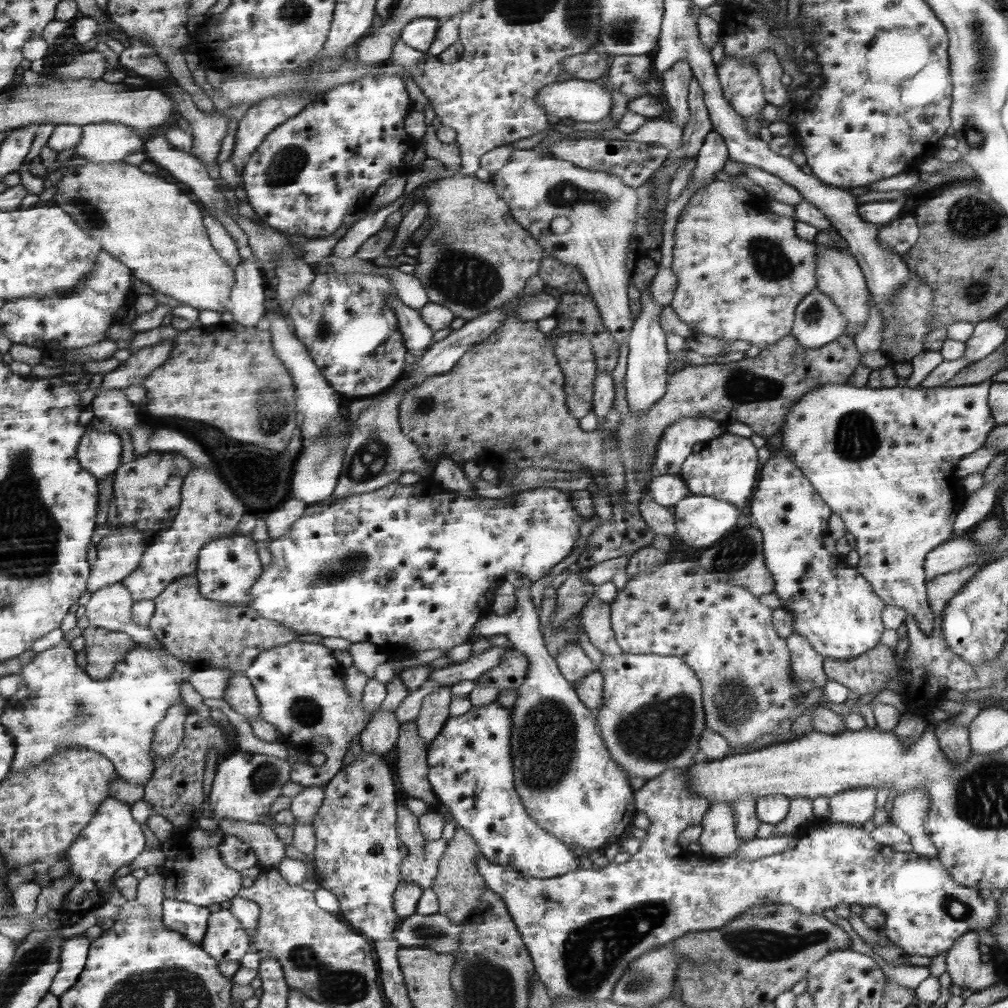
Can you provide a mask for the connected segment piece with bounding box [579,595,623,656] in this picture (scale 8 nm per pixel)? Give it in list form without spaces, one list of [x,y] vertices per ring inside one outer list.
[[[594,595],[581,607],[581,627],[587,640],[603,655],[615,656],[623,653],[614,639],[609,621],[610,605]]]

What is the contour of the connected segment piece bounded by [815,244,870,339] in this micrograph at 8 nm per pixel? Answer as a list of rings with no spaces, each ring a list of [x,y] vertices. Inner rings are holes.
[[[819,244],[817,246],[818,259],[816,260],[815,290],[825,293],[839,305],[840,312],[844,315],[844,320],[847,320],[847,326],[845,326],[843,334],[854,339],[863,330],[869,316],[867,298],[870,294],[868,293],[863,273],[856,260],[846,251],[837,251],[833,248],[826,249]]]

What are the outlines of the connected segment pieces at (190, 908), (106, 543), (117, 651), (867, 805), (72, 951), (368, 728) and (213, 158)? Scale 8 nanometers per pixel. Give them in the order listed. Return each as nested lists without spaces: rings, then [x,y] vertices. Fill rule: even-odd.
[[[166,899],[163,906],[166,927],[188,936],[189,940],[202,946],[209,928],[211,910],[208,907],[175,899]]]
[[[126,526],[97,539],[98,560],[92,566],[88,588],[93,594],[113,584],[123,583],[137,570],[148,551],[147,536],[140,528]]]
[[[90,625],[81,631],[81,635],[85,639],[86,644],[87,664],[85,670],[90,677],[98,681],[108,679],[108,676],[115,672],[116,664],[121,662],[137,644],[128,633],[112,632],[105,628]]]
[[[861,786],[831,795],[828,797],[829,817],[821,820],[868,827],[875,810],[875,792],[873,787]]]
[[[83,933],[66,939],[60,960],[62,964],[61,970],[55,977],[54,983],[50,988],[51,994],[58,997],[63,996],[79,982],[81,973],[85,970],[88,963],[91,947],[92,942],[85,939]]]
[[[379,710],[375,714],[361,729],[358,742],[362,750],[385,756],[396,743],[400,724],[397,724],[393,710]]]
[[[177,82],[166,88],[165,92],[171,92],[176,100],[177,110],[190,124],[190,132],[193,132],[194,136],[192,153],[199,156],[204,165],[218,165],[221,144],[223,144],[223,138],[227,136],[229,118],[221,112],[205,114],[199,111],[190,94],[180,88]]]

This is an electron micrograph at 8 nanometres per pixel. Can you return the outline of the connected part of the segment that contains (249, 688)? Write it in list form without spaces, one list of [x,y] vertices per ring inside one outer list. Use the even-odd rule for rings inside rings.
[[[236,673],[229,680],[229,687],[223,700],[236,712],[242,714],[247,721],[261,714],[261,703],[257,698],[256,689],[252,680],[244,673]]]

